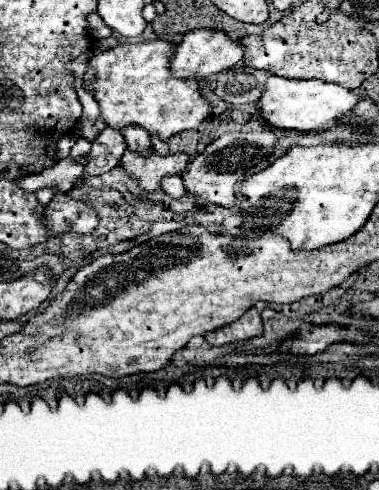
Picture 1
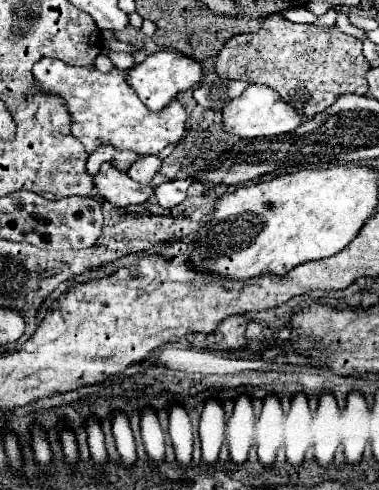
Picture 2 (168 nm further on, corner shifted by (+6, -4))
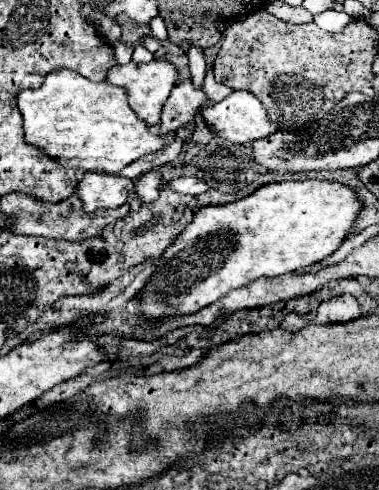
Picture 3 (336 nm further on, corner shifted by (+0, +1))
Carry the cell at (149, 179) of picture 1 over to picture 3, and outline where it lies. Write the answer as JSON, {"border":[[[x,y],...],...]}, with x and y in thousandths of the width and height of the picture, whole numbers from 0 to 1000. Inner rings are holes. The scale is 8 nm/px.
{"border":[[[224,351],[208,367],[208,404],[219,408],[219,424],[230,433],[245,433],[256,424],[314,424],[335,412],[340,392],[356,384],[346,363],[325,363],[325,359],[282,359],[277,351]]]}

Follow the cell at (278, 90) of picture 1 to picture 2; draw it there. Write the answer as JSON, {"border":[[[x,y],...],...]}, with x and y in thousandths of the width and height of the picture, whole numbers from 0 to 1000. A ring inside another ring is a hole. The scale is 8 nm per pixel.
{"border":[[[657,173],[636,198],[604,206],[588,222],[588,267],[625,276],[636,284],[673,284],[673,280],[710,280],[710,276],[741,276],[768,271],[784,263],[784,255],[799,251],[799,239],[789,222],[757,214],[699,173]]]}

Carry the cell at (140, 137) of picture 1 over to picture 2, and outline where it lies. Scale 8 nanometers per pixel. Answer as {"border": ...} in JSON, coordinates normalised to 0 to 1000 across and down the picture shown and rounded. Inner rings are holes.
{"border":[[[398,316],[398,320],[367,320],[367,324],[340,341],[335,357],[340,357],[351,369],[372,373],[372,378],[393,378],[393,373],[404,369],[404,361],[420,353],[420,345],[425,345],[425,324],[420,324],[420,320],[409,320],[409,316]]]}

